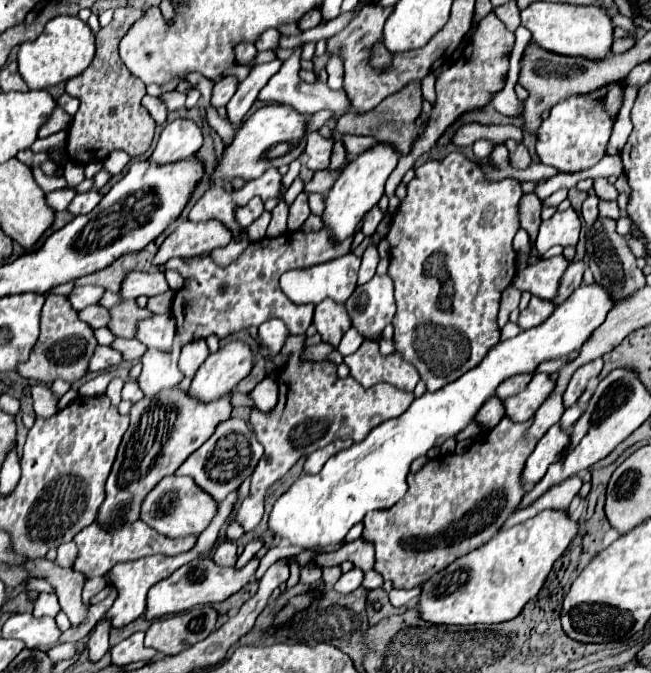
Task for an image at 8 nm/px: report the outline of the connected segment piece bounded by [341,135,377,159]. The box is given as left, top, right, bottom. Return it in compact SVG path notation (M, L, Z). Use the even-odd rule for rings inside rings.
M343 135L341 137L343 145L345 145L345 151L355 159L357 155L361 155L365 149L373 147L377 141L373 137L355 137L355 135Z

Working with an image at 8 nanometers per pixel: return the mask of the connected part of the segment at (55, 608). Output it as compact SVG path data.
M39 595L35 607L33 607L33 615L37 617L55 617L59 613L59 601L55 595Z

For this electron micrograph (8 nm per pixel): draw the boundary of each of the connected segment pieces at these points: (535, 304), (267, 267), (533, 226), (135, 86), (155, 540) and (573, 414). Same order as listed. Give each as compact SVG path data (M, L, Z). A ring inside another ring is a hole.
M531 297L529 307L519 313L519 319L515 323L519 325L519 329L525 331L529 327L537 327L539 323L543 323L553 311L555 311L555 305L551 301L543 301L539 297Z
M329 229L321 231L293 231L293 233L283 233L275 239L261 239L251 243L229 267L219 267L215 261L205 255L205 257L193 257L191 261L185 259L171 259L165 267L167 269L177 269L185 285L177 291L171 307L171 315L175 317L175 341L171 351L157 351L157 349L147 349L145 355L141 357L143 369L137 379L137 385L147 397L153 397L155 393L175 387L181 379L183 373L177 367L179 353L183 345L199 339L207 339L209 335L217 335L219 339L225 339L237 331L249 329L249 327L259 327L267 319L281 319L289 327L293 335L303 335L307 327L311 325L313 319L313 309L315 305L295 305L287 299L287 295L279 287L279 277L289 271L289 269L301 269L301 267L311 267L337 257L343 257L351 251L353 235L345 241L335 241L333 233ZM227 285L225 291L221 287Z
M533 192L523 194L519 202L520 226L528 232L532 243L531 254L535 256L539 256L535 247L535 240L542 221L540 217L541 209L542 204Z
M139 7L115 9L113 21L97 33L97 51L93 63L81 75L65 83L65 91L71 97L77 97L81 103L67 131L67 155L75 163L101 163L115 149L123 149L131 157L137 157L145 153L153 141L155 121L141 105L146 85L141 79L127 73L119 59L119 41L135 23L135 19L141 19L141 15L145 15L145 9Z
M137 519L133 523L123 523L117 529L115 527L105 529L105 527L101 527L101 523L95 521L95 523L91 523L89 527L85 527L83 531L77 533L75 543L77 543L77 549L79 549L79 555L73 563L73 569L83 573L87 579L91 579L91 577L103 577L105 573L109 573L109 569L113 565L123 563L123 561L135 561L135 559L141 559L141 557L147 557L147 555L157 555L157 553L179 555L179 553L191 551L191 547L195 547L195 543L197 543L197 535L185 535L185 537L171 539L171 537L159 535L155 529L151 529L141 519Z
M573 405L569 411L565 411L563 417L561 417L561 423L565 423L565 429L571 429L573 423L579 419L579 415L581 415L583 411L585 411L585 409L579 407L579 405Z

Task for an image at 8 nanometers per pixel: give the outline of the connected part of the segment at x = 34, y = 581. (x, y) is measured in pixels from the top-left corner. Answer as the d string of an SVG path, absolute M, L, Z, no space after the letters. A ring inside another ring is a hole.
M27 577L25 581L23 581L23 584L26 585L27 590L36 590L39 591L39 593L54 593L54 588L46 582L44 579L41 578L30 578Z

